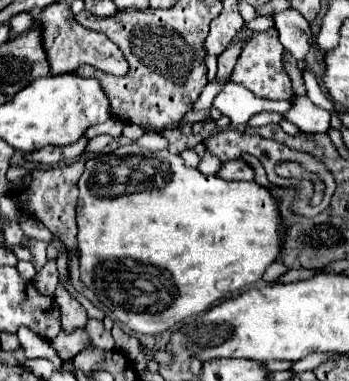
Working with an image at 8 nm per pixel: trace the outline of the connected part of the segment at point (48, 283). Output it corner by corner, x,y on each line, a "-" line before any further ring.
48,261
38,273
36,277
32,279
32,285
36,287
38,293
42,295
54,295
54,289
56,289
56,283
58,283
58,271
56,271
56,263
54,261

